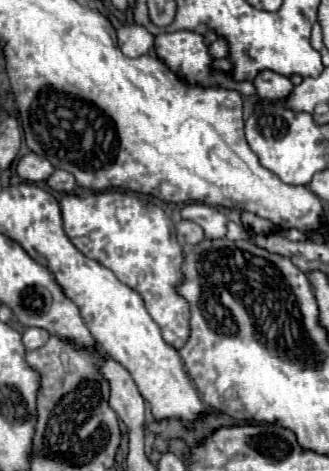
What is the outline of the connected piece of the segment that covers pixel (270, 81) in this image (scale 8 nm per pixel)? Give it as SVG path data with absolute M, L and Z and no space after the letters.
M260 72L254 78L254 86L258 96L268 102L284 102L294 90L294 84L276 72Z

